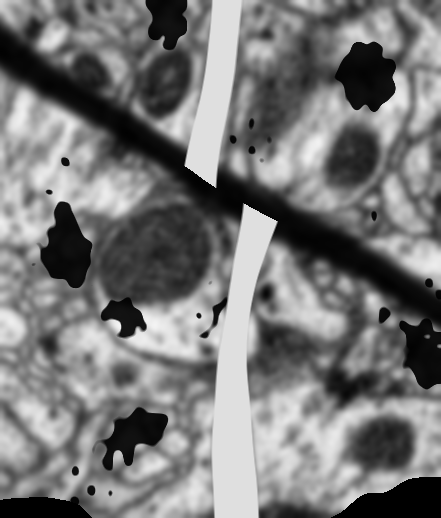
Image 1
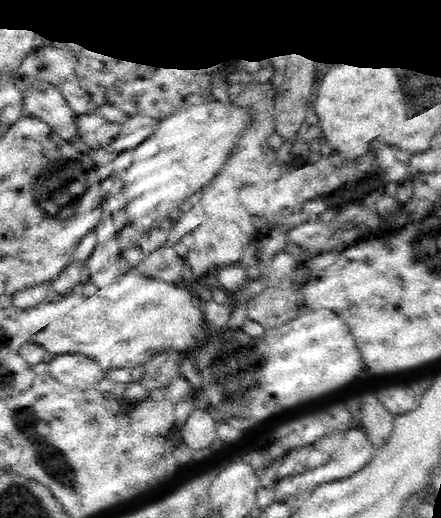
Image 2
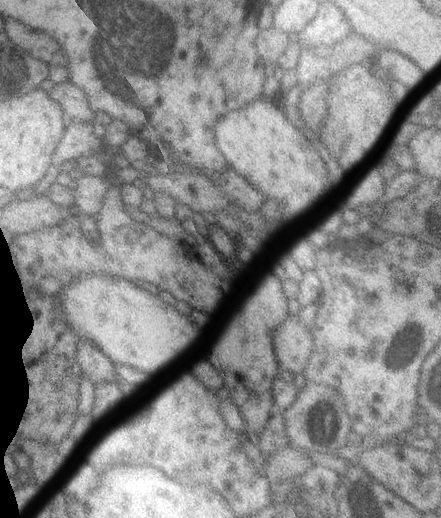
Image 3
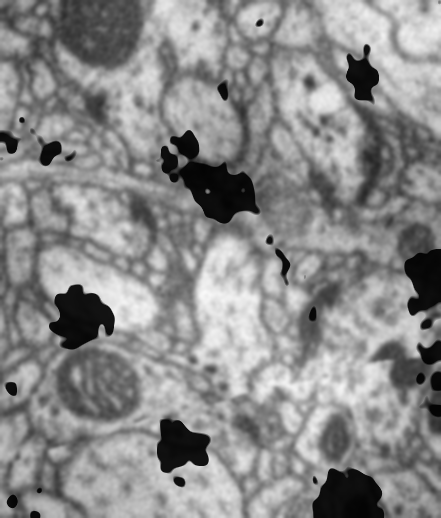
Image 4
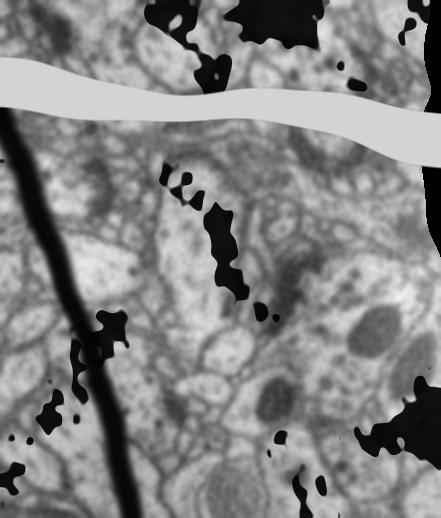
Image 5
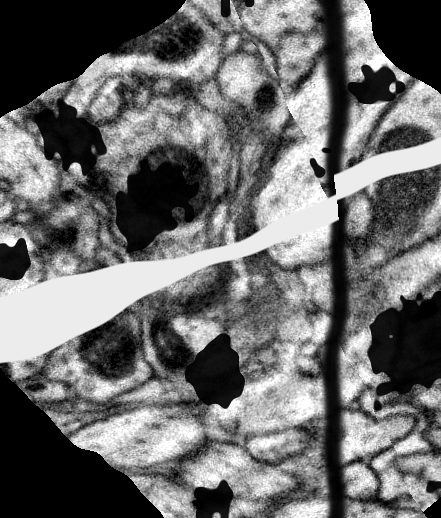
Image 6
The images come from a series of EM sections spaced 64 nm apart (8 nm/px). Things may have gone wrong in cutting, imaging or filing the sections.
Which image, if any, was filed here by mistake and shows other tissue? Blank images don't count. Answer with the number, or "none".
6

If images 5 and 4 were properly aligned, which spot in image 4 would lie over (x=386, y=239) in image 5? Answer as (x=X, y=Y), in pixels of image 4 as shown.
(x=399, y=258)

